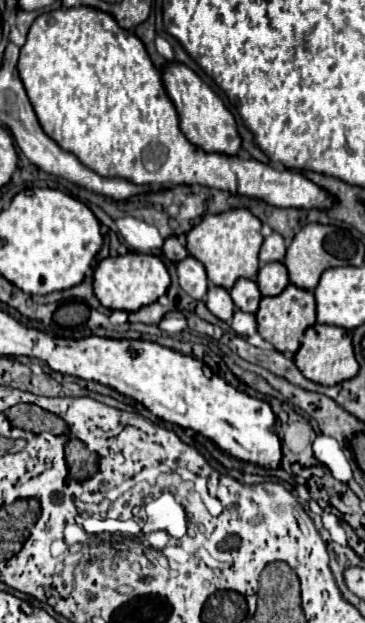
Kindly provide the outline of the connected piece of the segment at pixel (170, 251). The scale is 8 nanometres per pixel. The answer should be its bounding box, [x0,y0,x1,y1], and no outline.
[163,238,189,264]

